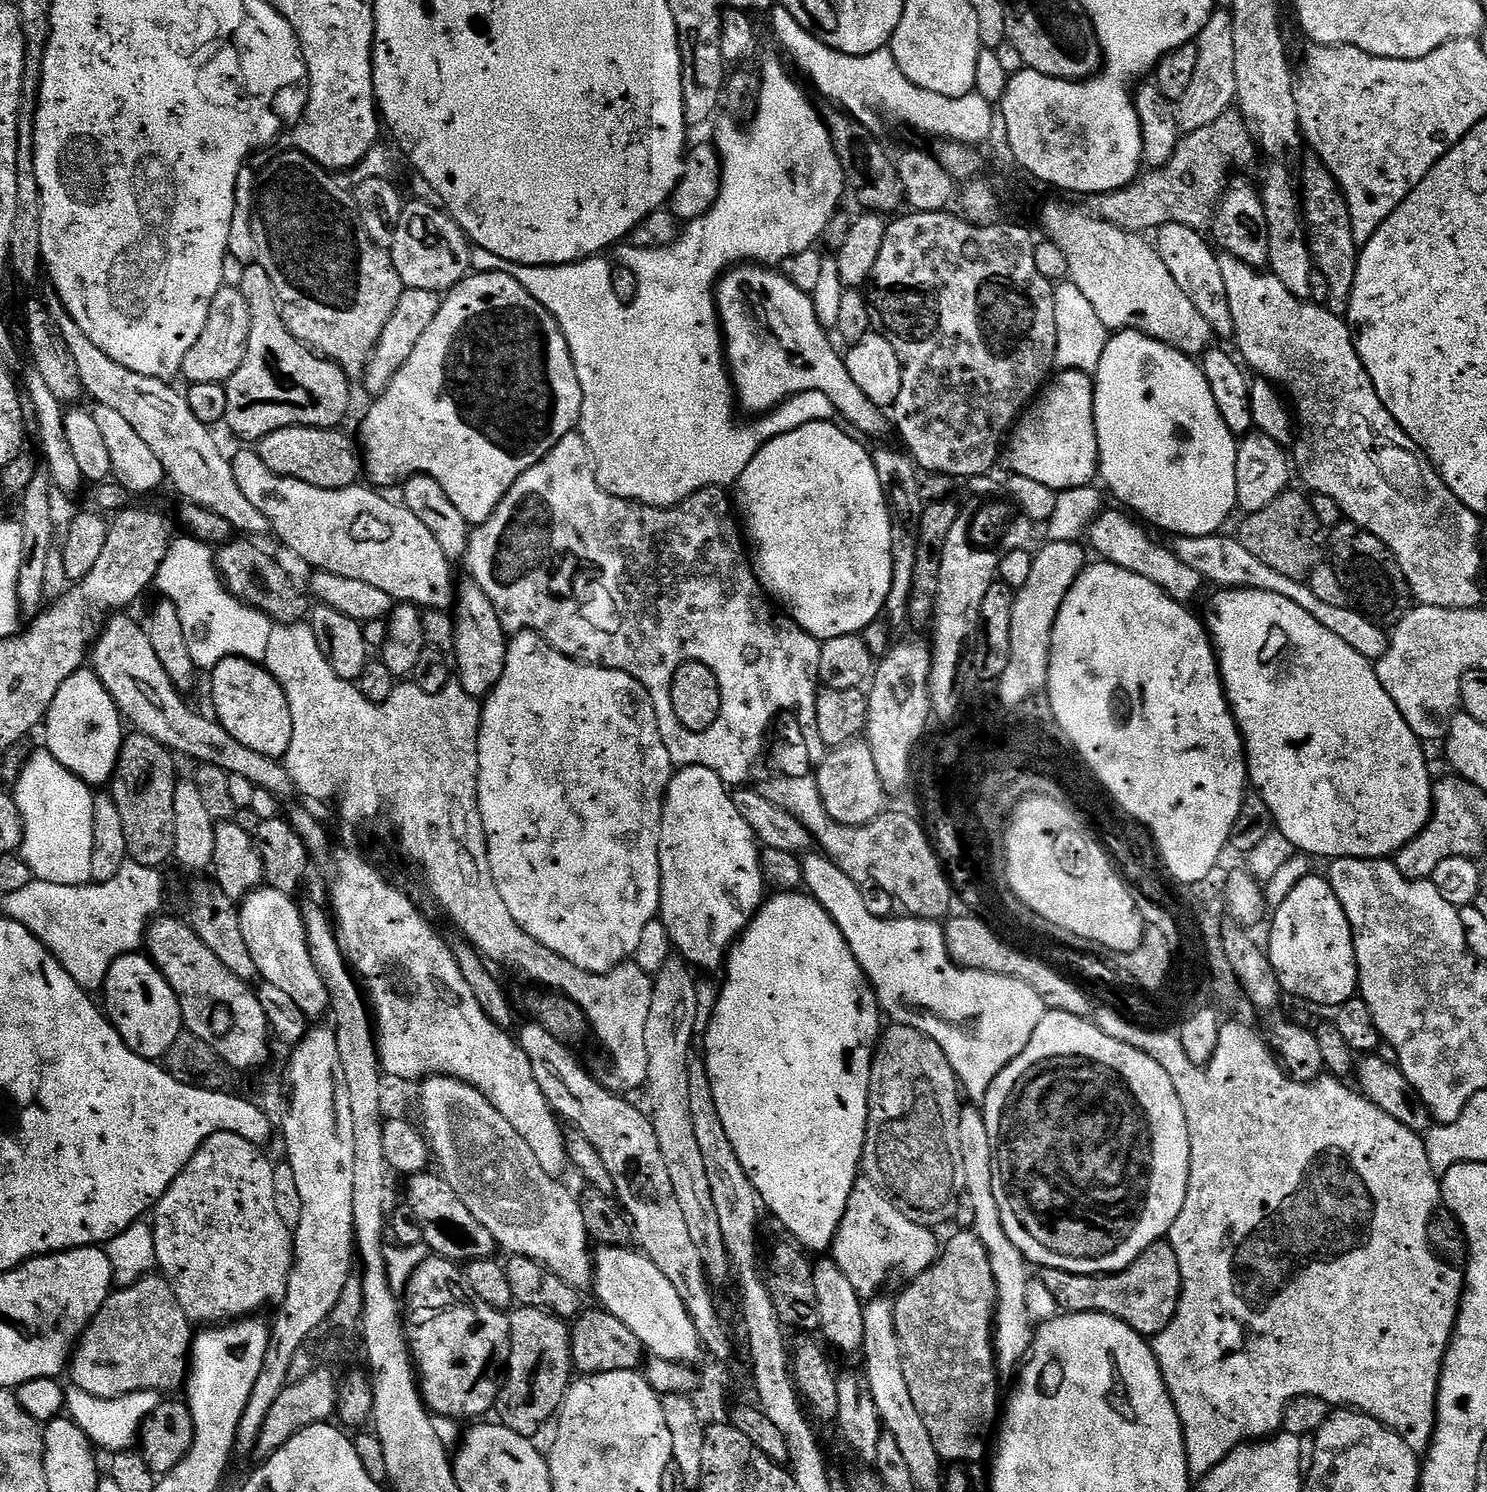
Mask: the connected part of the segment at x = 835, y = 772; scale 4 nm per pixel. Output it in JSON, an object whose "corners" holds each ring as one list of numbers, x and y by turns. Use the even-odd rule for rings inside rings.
{"corners":[[857,738,846,742,840,748,831,749,824,758,814,775,830,818,839,824,868,824,885,811,886,793,882,778,878,778,878,769,874,766,867,739]]}

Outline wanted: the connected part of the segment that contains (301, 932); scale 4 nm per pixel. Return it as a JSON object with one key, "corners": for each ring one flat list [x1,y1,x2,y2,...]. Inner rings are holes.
{"corners":[[267,886,248,893,238,904,242,938,246,938,246,947,250,950,250,958,254,958,259,979,278,986,288,997,294,998,308,1018,314,1018,329,1011,328,991,312,961,312,951,306,942,304,914,296,902,293,897]]}

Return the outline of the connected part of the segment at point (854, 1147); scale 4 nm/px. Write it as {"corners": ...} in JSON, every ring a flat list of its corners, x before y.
{"corners":[[795,890,777,891,772,894,774,896,769,895,754,913,748,927,741,932,740,939,729,948,722,968,724,985,720,988,708,1033,704,1036,702,1059,708,1071,710,1090,714,1092,714,1106,718,1106,718,1118,722,1118,722,1126,726,1126,726,1138,730,1138,730,1146,734,1146,734,1154,738,1154,738,1162,742,1162,742,1170,746,1170,746,1178,750,1178,759,1203,763,1207,765,1204,776,1215,777,1222,793,1236,791,1239,801,1249,824,1254,832,1247,850,1190,862,1172,864,1142,868,1138,872,1053,882,1035,882,1013,872,983,866,978,862,966,858,966,858,958,854,958,854,950,850,950,834,918,811,894,800,894]]}

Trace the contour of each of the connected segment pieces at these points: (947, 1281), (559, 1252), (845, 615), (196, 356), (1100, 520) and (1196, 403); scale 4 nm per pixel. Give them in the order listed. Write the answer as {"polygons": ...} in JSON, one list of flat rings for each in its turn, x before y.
{"polygons":[[[956,1230,953,1233,945,1244,943,1241,930,1267,920,1276,911,1277,904,1293,898,1298,895,1297,894,1322,902,1352,906,1386,910,1386,910,1398,914,1398,914,1406,918,1406,918,1414,922,1414,922,1423,926,1430,930,1430,930,1438,934,1438,934,1450,938,1450,941,1461,974,1464,989,1455,990,1437,998,1420,998,1369,994,1347,996,1283,994,1270,990,1270,986,1246,982,1246,975,1231]],[[381,1075,379,1080,381,1109,385,1119,405,1119,420,1088,420,1112,424,1115,422,1131,430,1145,431,1155,440,1163,439,1175,458,1194,462,1206,490,1230,497,1245,505,1248,505,1253,513,1256,525,1256,539,1264,545,1264,562,1282,571,1288,586,1290,593,1287,593,1253,588,1250,590,1241,586,1222,582,1222,580,1201,557,1177,546,1174,534,1158,534,1150,526,1146,522,1134,498,1114,498,1110,474,1086,456,1080,452,1076,430,1076,418,1085,415,1081]],[[828,423,807,424,798,430,790,430,790,434,782,434,766,442,756,451,750,466,742,470,739,480,734,485,734,491,736,491,736,496,734,492,734,508,742,521,743,535,750,545,750,559,752,569,756,572,757,582,760,583,765,593,783,609,788,619,802,626,806,634,810,634,821,642,830,638,863,633,864,628,881,619,886,594,890,594,890,578,892,577,892,519,888,513,888,499,884,496,882,482,878,482,878,470,872,461,871,451,867,447,864,449,855,435,847,436,843,432,845,431,843,427,835,428,834,425]],[[220,288,210,306,210,318,206,322,206,330,202,330,202,338,198,338,198,342,190,346,190,354,186,354,182,369,183,379,186,378,188,384,224,384,235,374,238,366,242,366,249,338,250,308,246,306,246,298,242,298,239,288]],[[1101,511,1086,533,1087,539,1092,539,1093,550,1100,555,1097,557,1101,561,1117,564,1122,570,1130,570,1134,574,1148,579,1149,582,1154,582,1154,586,1158,586,1179,604,1187,605,1192,602,1188,600,1194,599,1199,594,1200,584,1202,585,1202,577,1198,574,1198,570,1194,570,1194,566,1188,566,1186,562,1182,562,1182,558,1178,558,1178,554,1172,551,1167,543,1159,544,1151,536,1153,533,1127,511,1108,511]],[[1120,330,1109,335,1106,350,1102,350,1102,362,1098,362,1094,373,1094,387,1094,422,1100,451,1098,472,1102,480,1104,476,1109,490,1125,504,1121,505,1153,529,1172,532,1173,537,1217,535,1228,515,1238,508,1238,440,1219,413,1201,365,1185,352,1146,334]]]}

